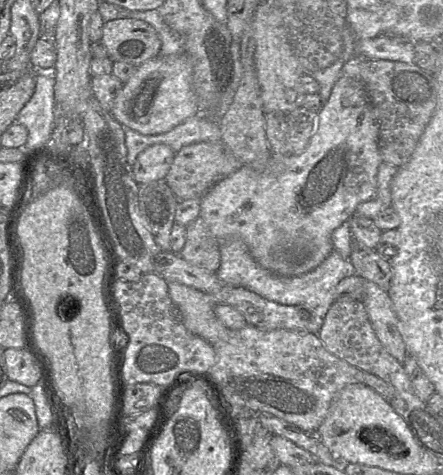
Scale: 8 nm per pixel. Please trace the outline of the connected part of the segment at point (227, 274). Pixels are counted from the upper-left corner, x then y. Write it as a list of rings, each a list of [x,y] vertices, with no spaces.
[[[230,238],[220,241],[219,250],[220,267],[217,270],[216,275],[221,281],[229,286],[245,288],[266,300],[281,305],[294,306],[306,310],[309,317],[306,317],[305,315],[301,317],[306,321],[306,325],[304,325],[302,329],[303,331],[317,336],[322,328],[330,306],[335,302],[334,292],[337,285],[342,279],[354,274],[350,259],[344,259],[335,250],[317,268],[304,275],[295,277],[279,276],[260,267],[250,255],[247,246],[240,239]]]

